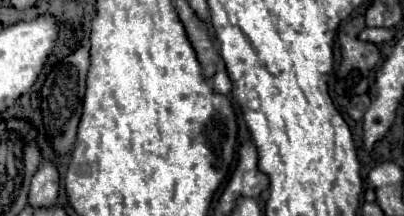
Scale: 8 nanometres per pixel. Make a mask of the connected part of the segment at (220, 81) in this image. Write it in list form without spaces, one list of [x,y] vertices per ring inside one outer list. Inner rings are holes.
[[[219,71],[215,77],[213,77],[213,89],[217,93],[229,93],[231,91],[231,79],[227,75],[227,71]]]

